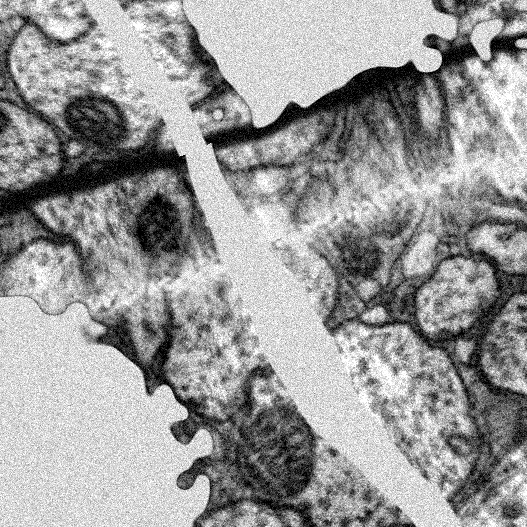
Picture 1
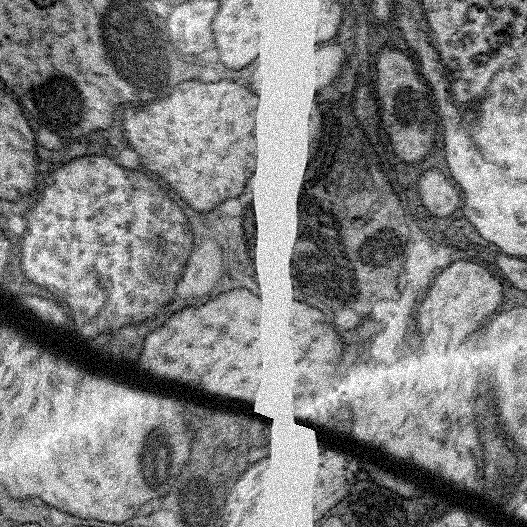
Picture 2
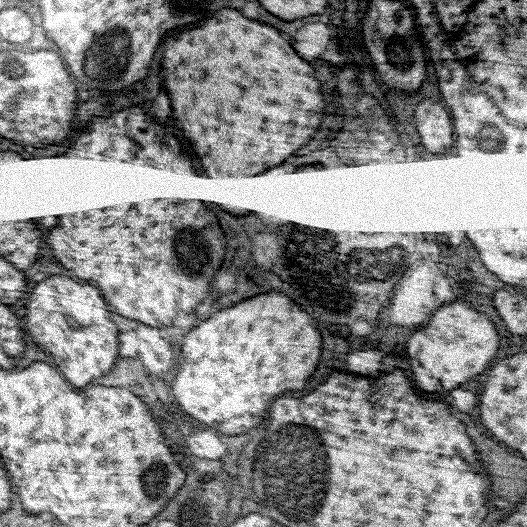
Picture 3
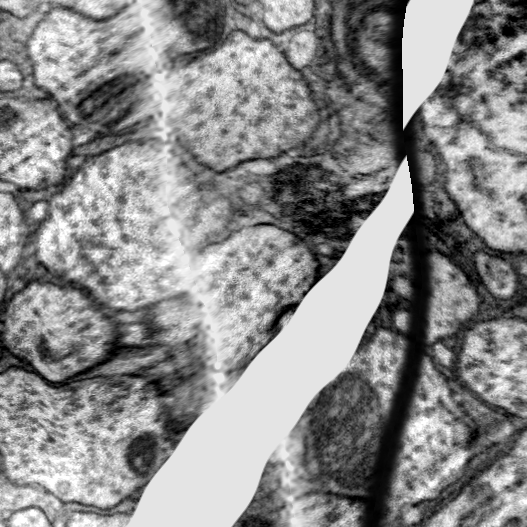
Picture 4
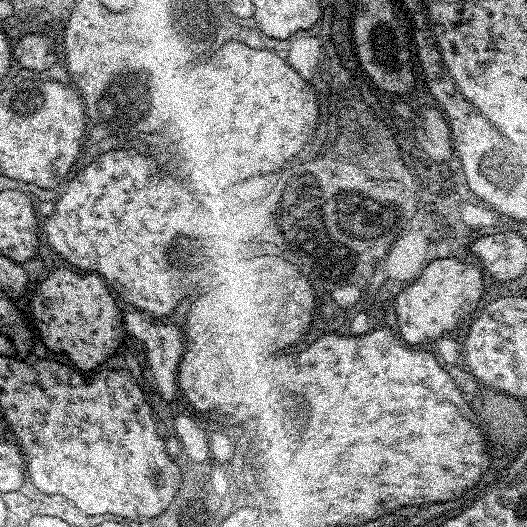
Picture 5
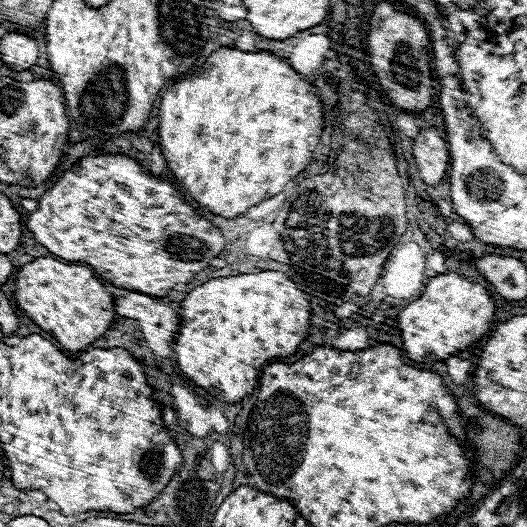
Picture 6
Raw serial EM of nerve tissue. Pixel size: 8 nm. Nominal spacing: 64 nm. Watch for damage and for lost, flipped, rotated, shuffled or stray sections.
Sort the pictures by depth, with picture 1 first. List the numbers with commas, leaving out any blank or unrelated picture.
1, 5, 6, 3, 4, 2

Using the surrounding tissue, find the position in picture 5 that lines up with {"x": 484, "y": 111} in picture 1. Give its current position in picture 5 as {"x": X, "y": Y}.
{"x": 490, "y": 126}

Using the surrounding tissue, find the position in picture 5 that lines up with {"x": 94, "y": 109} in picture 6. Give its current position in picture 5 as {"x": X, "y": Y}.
{"x": 114, "y": 109}

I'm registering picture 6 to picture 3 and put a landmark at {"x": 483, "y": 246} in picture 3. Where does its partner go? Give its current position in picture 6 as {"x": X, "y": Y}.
{"x": 471, "y": 219}

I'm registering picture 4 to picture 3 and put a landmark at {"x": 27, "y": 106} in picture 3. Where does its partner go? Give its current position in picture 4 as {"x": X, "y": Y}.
{"x": 20, "y": 149}

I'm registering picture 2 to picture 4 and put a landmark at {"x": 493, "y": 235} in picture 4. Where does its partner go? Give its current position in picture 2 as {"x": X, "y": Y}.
{"x": 511, "y": 245}

